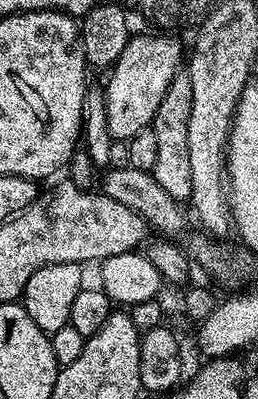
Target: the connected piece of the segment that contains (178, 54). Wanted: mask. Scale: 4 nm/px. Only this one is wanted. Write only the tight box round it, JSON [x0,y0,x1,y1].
[105,33,185,140]

